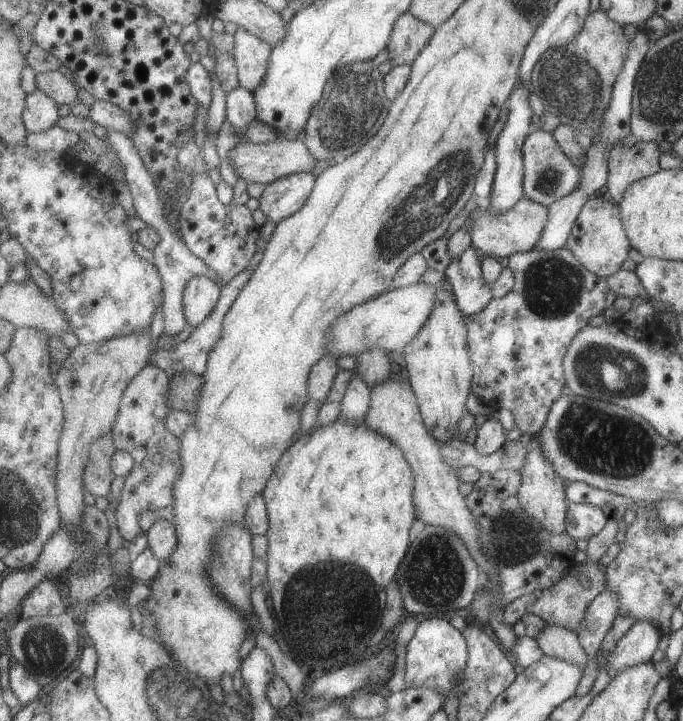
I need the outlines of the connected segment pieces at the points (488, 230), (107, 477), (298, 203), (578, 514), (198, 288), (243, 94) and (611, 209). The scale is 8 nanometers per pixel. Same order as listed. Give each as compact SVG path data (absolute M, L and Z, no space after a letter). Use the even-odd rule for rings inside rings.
M526 196L505 213L497 215L492 212L489 208L478 206L471 212L469 217L473 220L471 239L473 245L483 256L494 257L503 262L514 253L523 253L534 249L549 217L548 207L531 201Z
M113 433L94 441L91 461L89 468L86 469L85 486L96 497L112 496L112 484L114 484L117 475L113 460L118 450Z
M298 173L270 183L260 198L260 208L276 223L299 213L317 188L314 173Z
M570 502L567 506L566 533L576 540L588 540L606 526L607 519L604 511L596 505Z
M197 274L185 292L185 313L194 328L202 326L218 308L223 297L223 287L206 274Z
M240 86L227 95L227 116L236 128L247 129L258 119L257 98L254 91Z
M604 192L590 197L578 213L566 247L576 258L597 277L606 279L618 272L628 259L631 244L622 224L620 207Z

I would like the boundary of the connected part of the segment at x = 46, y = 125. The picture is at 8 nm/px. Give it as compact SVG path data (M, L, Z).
M43 89L29 95L25 112L25 123L30 133L43 133L53 129L61 121L61 104Z

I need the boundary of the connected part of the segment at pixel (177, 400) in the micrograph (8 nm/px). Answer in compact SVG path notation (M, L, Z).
M178 373L172 378L172 389L169 392L169 403L172 408L196 415L199 409L199 396L205 385L205 375Z

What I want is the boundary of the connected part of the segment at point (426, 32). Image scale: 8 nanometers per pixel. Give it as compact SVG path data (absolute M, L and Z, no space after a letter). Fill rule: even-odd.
M411 10L403 14L395 26L388 48L393 67L413 65L433 40L438 27L418 18Z

